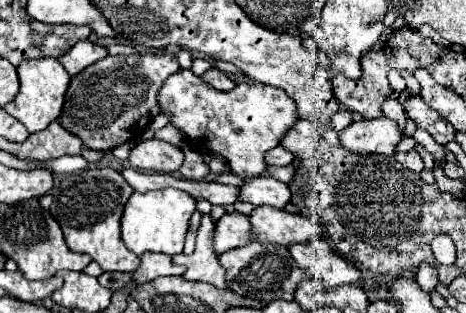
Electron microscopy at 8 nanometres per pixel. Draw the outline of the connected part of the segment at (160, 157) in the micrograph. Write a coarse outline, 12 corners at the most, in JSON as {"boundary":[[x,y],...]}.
{"boundary":[[147,139],[129,153],[139,171],[173,173],[183,153],[159,139]]}

